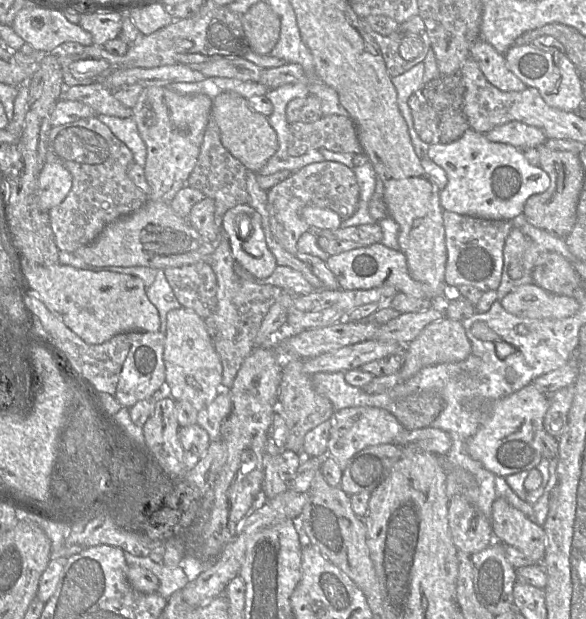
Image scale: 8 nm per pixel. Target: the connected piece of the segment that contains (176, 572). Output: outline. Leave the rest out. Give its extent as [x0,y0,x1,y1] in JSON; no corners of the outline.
[124,552,189,600]

